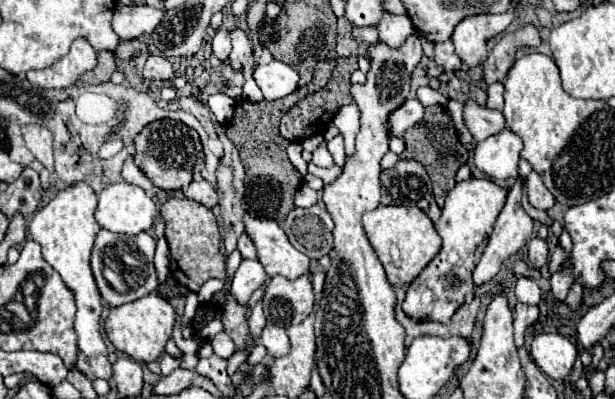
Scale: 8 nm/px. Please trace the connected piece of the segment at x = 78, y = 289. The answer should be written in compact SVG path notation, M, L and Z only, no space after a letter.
M85 183L71 185L65 191L61 191L55 199L51 199L45 207L33 213L29 223L29 233L33 241L37 241L43 247L43 259L61 275L65 285L75 295L75 335L77 335L77 361L75 367L85 373L85 377L91 381L96 379L109 380L111 377L111 363L107 361L107 345L101 337L101 313L103 313L103 301L99 299L99 289L95 287L95 277L91 275L91 249L95 235L101 231L97 219L95 219L95 207L97 207L97 195L93 189Z

